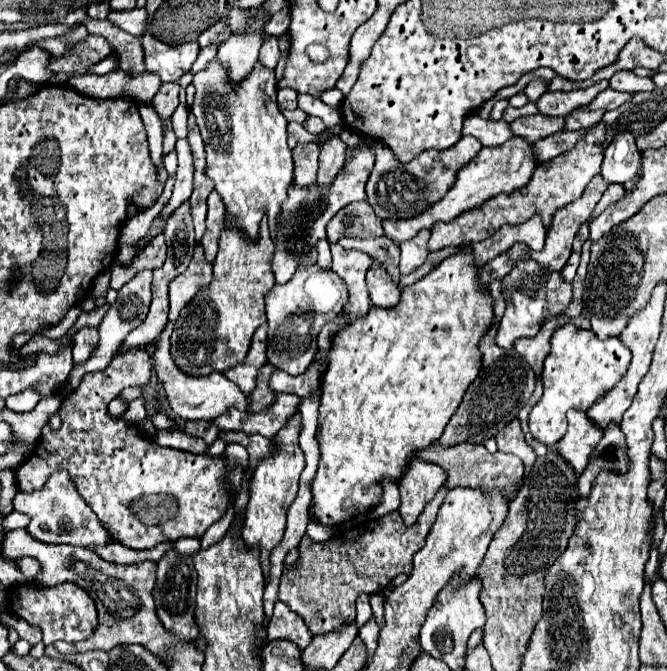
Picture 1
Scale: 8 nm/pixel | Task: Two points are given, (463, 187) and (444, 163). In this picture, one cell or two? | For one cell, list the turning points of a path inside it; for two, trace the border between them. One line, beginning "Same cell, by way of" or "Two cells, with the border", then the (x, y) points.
Two cells, with the border (416, 216), (438, 200), (444, 198), (446, 192), (456, 182), (456, 176), (460, 168), (471, 162), (472, 158), (475, 158), (483, 148)

